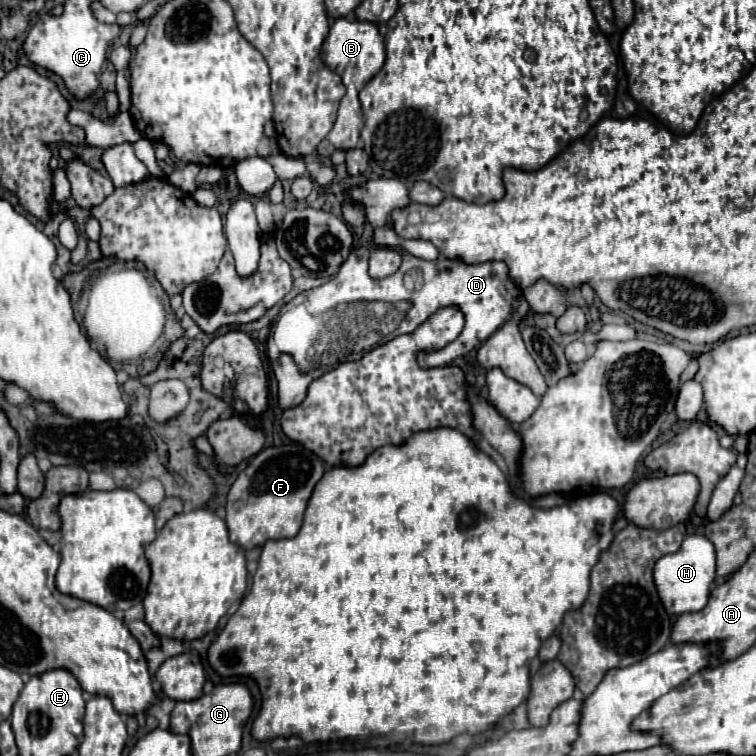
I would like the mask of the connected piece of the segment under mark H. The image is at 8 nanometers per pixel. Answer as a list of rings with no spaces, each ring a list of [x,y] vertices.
[[[688,535],[676,553],[664,555],[654,567],[654,581],[658,595],[670,615],[684,615],[704,609],[710,595],[710,585],[716,577],[714,545],[702,535]]]

